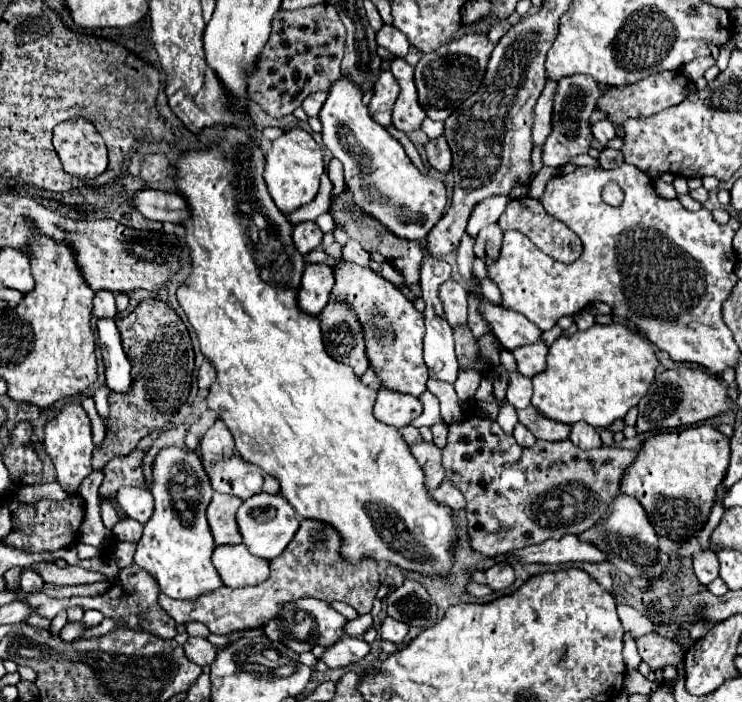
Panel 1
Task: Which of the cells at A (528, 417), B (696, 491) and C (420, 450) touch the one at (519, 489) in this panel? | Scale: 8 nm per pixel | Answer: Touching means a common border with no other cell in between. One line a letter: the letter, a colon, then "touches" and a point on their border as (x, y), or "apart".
A: touches (551, 441)
B: touches (627, 470)
C: touches (442, 465)

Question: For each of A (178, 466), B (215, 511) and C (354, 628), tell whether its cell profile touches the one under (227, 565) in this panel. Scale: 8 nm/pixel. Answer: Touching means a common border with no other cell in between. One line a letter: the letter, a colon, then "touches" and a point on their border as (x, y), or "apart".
A: touches (214, 567)
B: touches (228, 543)
C: apart

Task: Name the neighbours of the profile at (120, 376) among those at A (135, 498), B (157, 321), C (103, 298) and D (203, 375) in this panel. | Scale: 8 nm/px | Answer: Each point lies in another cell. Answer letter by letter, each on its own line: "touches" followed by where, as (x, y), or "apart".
A: apart
B: touches (127, 358)
C: touches (105, 316)
D: apart

